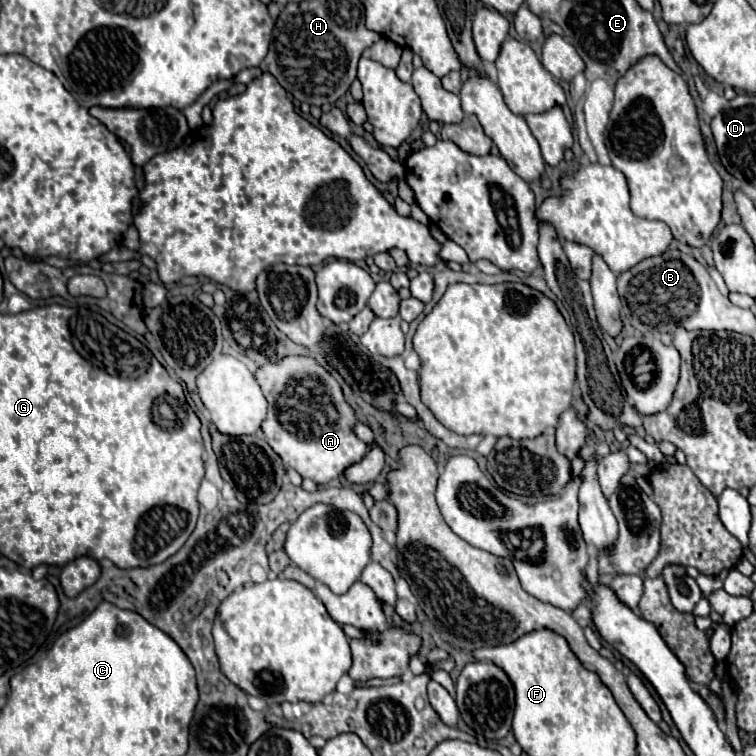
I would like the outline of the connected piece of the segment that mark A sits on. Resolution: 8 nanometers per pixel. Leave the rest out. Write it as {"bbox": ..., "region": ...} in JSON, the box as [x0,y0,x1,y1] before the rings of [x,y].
{"bbox":[256,356,366,484],"region":[[[302,356],[284,358],[284,362],[260,366],[256,380],[264,392],[264,398],[268,400],[268,416],[264,420],[262,432],[284,464],[292,466],[302,478],[310,478],[316,484],[328,484],[332,478],[338,478],[346,466],[358,462],[364,456],[366,444],[360,442],[352,432],[356,422],[352,408],[346,404],[338,382],[318,362]]]}

